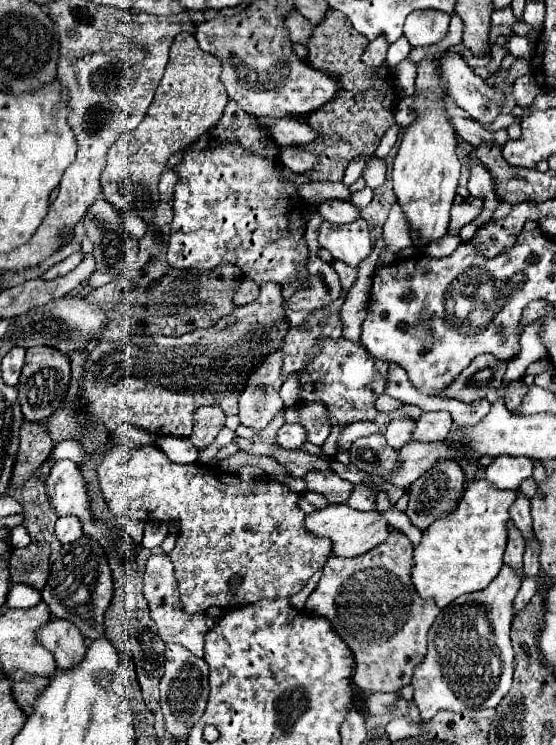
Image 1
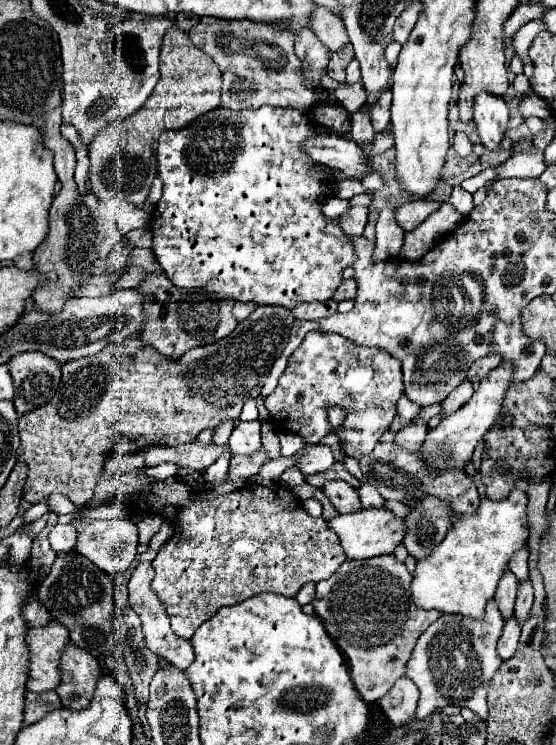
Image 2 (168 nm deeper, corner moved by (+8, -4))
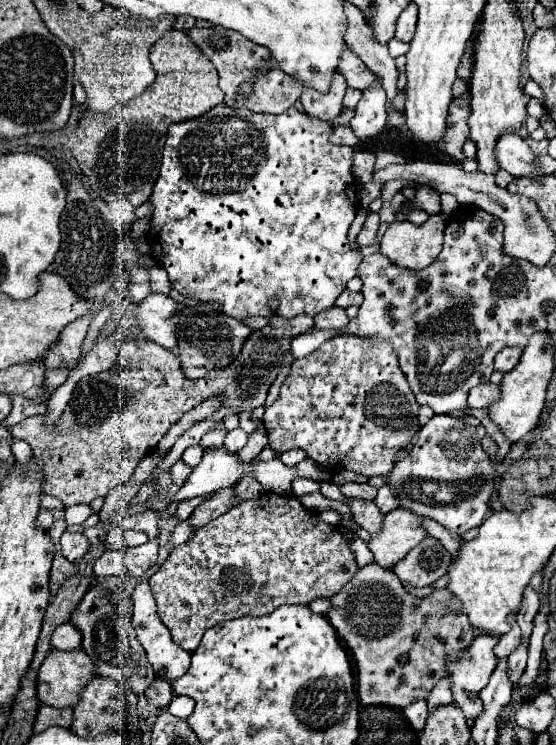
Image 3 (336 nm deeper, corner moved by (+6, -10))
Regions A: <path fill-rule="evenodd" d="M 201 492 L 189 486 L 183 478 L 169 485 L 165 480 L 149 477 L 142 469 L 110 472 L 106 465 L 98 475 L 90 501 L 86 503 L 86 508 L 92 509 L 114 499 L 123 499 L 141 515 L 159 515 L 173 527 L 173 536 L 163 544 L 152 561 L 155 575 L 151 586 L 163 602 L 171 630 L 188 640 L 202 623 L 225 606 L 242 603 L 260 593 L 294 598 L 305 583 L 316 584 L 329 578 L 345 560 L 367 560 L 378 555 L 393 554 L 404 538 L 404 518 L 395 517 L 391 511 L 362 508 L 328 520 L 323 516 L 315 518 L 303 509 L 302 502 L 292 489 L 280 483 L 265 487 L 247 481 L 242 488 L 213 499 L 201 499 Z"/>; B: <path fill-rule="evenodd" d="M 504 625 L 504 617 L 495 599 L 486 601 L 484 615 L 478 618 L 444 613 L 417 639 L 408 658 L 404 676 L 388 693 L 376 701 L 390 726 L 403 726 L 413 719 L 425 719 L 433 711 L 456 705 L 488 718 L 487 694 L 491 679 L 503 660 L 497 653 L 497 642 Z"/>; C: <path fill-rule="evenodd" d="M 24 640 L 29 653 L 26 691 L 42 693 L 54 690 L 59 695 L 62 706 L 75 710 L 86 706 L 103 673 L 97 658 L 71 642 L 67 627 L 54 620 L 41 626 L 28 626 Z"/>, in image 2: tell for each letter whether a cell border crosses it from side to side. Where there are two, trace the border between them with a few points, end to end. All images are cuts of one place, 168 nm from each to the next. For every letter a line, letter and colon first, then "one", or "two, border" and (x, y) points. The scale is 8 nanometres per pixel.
A: two, border (326, 520), (325, 524), (335, 534), (346, 559)
B: two, border (404, 676), (416, 687), (419, 693), (418, 701), (412, 714), (414, 718)
C: two, border (69, 639), (64, 644), (60, 653), (58, 667), (59, 682), (54, 690)

